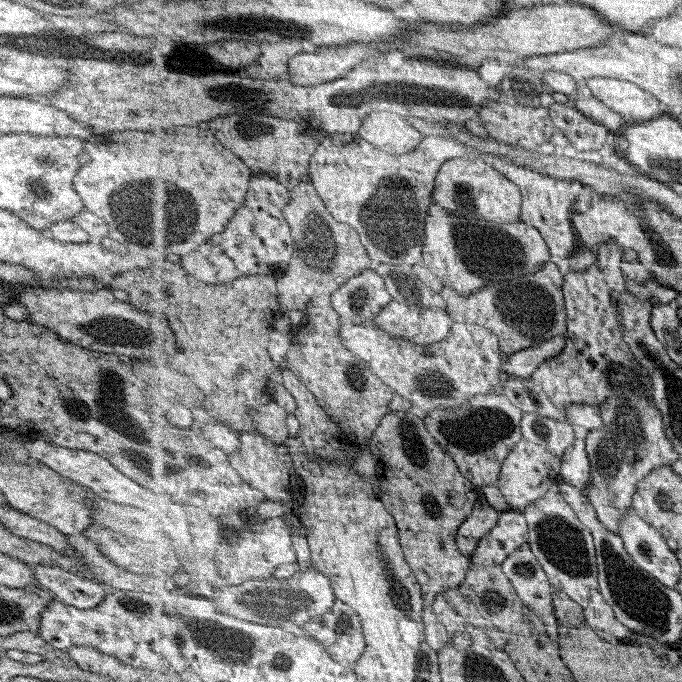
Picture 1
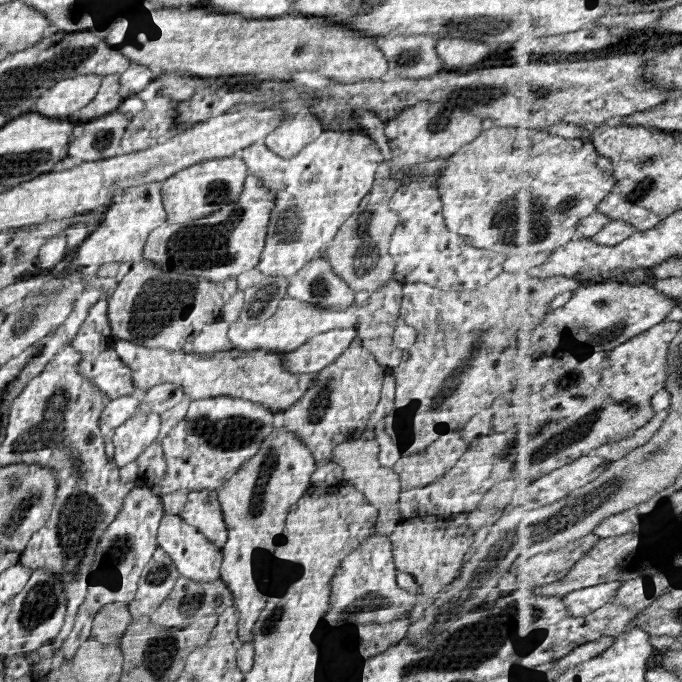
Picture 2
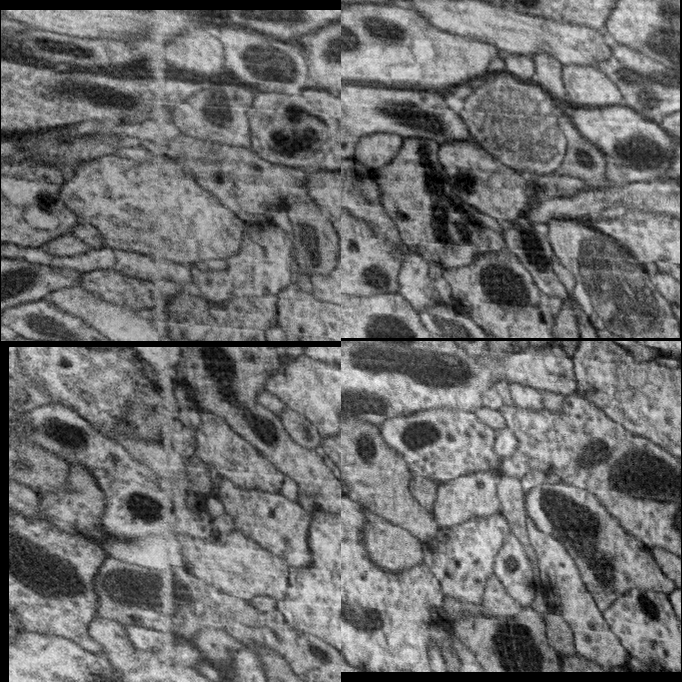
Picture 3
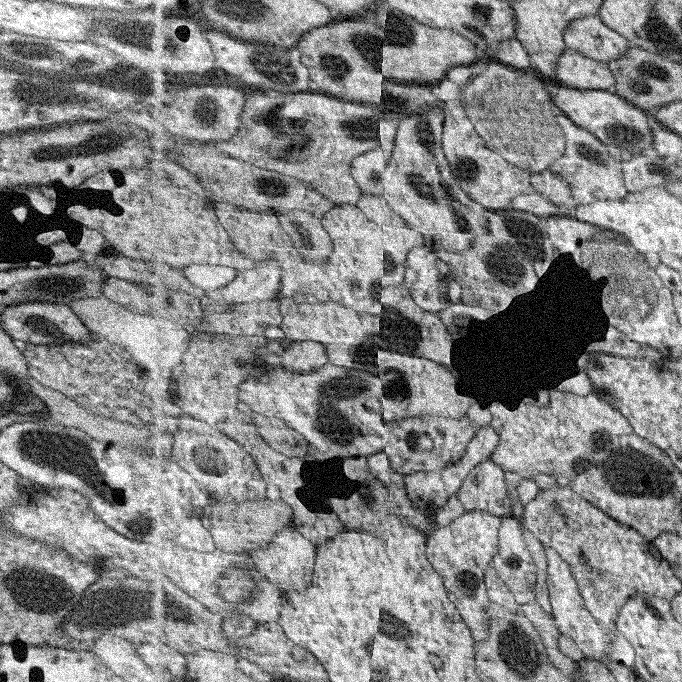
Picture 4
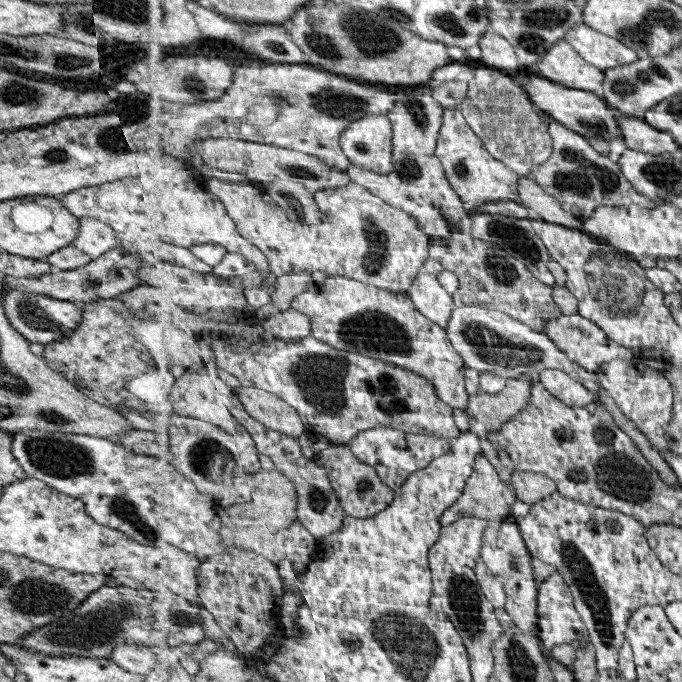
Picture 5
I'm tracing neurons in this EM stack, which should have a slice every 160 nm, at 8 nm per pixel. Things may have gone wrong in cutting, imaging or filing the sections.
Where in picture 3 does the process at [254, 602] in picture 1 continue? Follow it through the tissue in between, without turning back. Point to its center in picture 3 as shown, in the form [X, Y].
[385, 622]

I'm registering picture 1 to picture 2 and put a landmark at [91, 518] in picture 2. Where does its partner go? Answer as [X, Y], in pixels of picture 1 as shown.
[590, 518]

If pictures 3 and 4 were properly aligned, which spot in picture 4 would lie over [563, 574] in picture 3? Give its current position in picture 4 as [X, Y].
[564, 570]

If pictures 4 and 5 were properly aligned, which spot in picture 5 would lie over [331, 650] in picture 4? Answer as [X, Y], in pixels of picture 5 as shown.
[327, 623]

